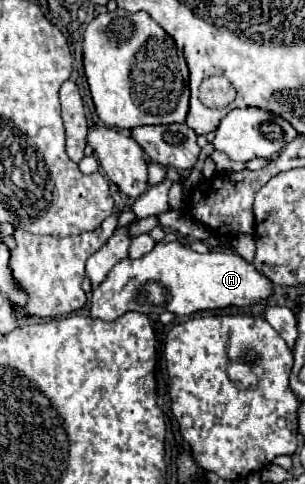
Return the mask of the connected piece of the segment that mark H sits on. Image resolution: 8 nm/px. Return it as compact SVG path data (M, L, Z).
M157 242L147 256L139 260L121 260L109 272L105 282L93 286L89 316L105 322L113 322L129 310L143 312L147 316L155 316L155 312L159 316L165 310L173 312L175 316L191 316L201 310L267 304L273 292L273 282L251 262L245 262L239 254L219 250L197 254L181 242Z

